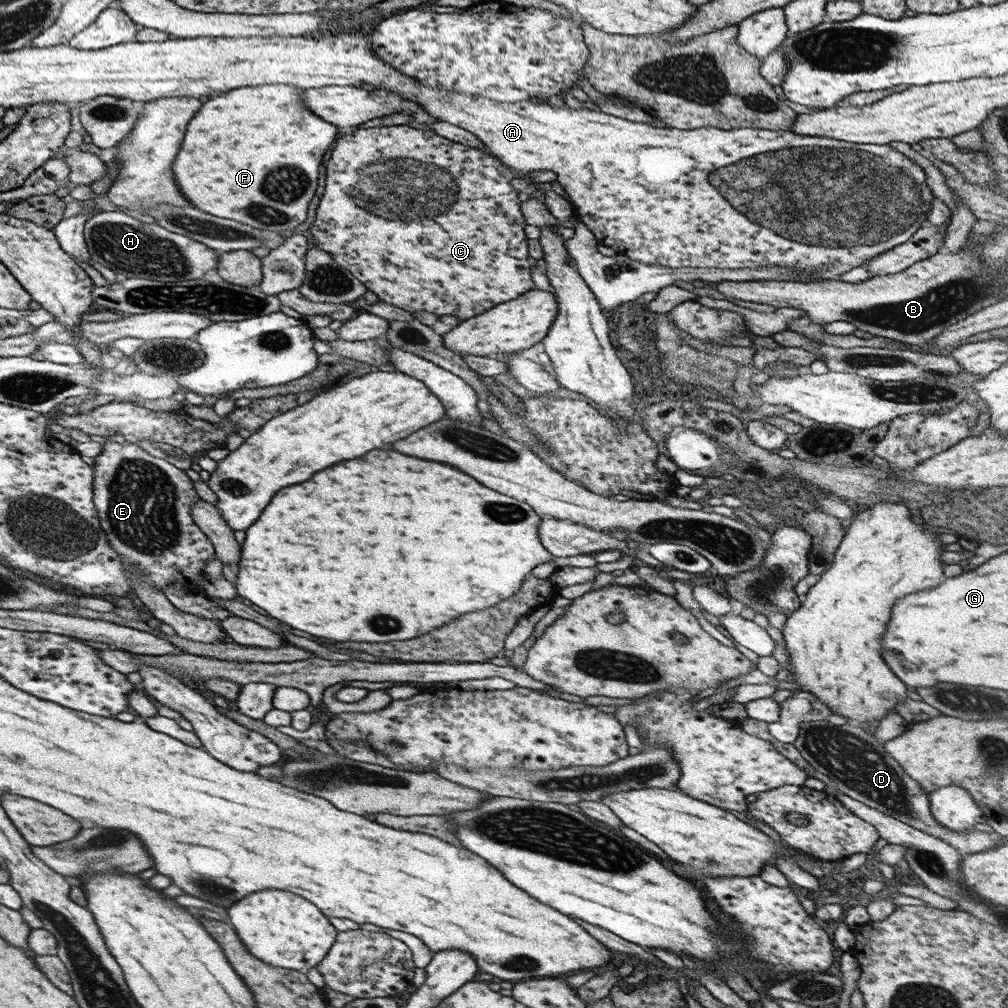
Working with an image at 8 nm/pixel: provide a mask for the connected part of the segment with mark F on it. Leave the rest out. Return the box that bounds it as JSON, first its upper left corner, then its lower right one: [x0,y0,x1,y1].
[171,84,337,233]

